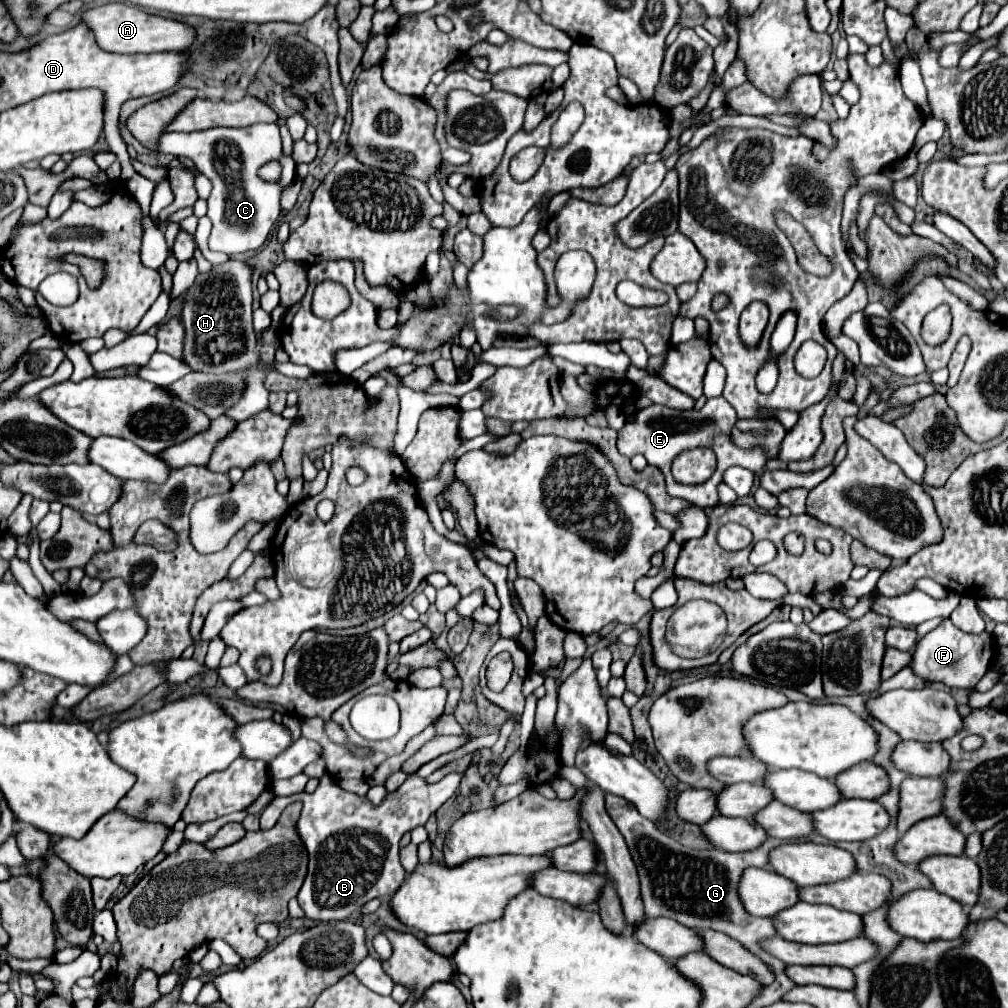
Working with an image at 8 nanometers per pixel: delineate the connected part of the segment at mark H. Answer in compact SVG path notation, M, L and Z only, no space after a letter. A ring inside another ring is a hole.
M227 260L225 264L213 266L209 272L197 274L181 308L181 322L185 328L183 362L191 366L193 372L241 374L241 378L245 378L245 396L241 396L241 400L225 412L225 416L235 422L267 410L269 406L269 392L264 385L267 368L259 361L259 336L253 330L251 316L251 276L253 266L241 260ZM243 338L246 338L245 351L239 352Z

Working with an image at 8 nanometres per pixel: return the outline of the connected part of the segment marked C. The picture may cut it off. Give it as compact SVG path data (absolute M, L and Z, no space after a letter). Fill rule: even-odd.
M253 124L245 128L209 128L203 132L169 132L159 138L157 152L187 156L193 160L197 172L207 176L213 184L209 196L207 216L213 222L209 248L223 254L239 254L257 250L265 244L279 212L279 194L283 186L295 180L295 162L283 154L279 126L277 124ZM269 160L277 160L283 166L281 180L277 184L263 182L257 170Z

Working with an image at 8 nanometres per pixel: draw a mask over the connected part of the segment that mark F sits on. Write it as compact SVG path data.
M945 618L935 630L927 632L921 638L913 654L911 668L915 670L917 676L929 682L941 682L949 688L955 686L961 690L973 690L975 684L983 678L983 674L989 670L989 664L993 658L995 658L995 642L987 632L979 636L967 634L955 628L949 618Z

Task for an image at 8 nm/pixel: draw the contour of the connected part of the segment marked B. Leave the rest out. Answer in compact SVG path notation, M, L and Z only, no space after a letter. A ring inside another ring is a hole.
M453 772L437 784L427 784L413 774L401 788L387 794L379 806L373 806L365 796L339 788L329 776L323 776L317 790L311 794L299 792L287 798L273 798L273 802L261 812L261 830L273 828L287 804L295 800L303 802L297 832L309 852L309 872L297 900L305 910L305 916L317 922L345 920L365 902L393 894L407 874L399 862L401 836L423 826L427 818L455 794L461 778L463 774ZM347 854L359 854L359 868L357 858Z

